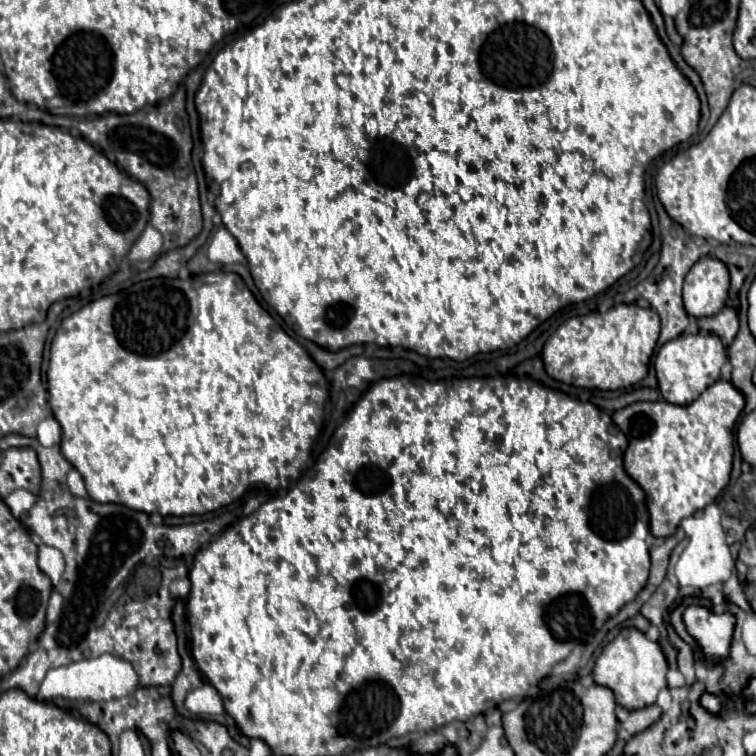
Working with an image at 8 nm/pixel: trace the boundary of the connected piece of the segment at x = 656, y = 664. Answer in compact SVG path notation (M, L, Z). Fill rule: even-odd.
M624 627L614 641L610 641L594 665L594 681L614 691L616 701L626 709L642 709L656 701L660 689L666 687L668 661L662 647L650 641L640 629Z

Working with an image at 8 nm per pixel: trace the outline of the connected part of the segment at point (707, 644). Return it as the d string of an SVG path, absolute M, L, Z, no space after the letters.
M690 605L684 611L684 625L688 633L698 641L702 647L706 661L716 663L720 657L728 655L728 647L732 643L734 631L734 615L730 613L710 613L706 607Z

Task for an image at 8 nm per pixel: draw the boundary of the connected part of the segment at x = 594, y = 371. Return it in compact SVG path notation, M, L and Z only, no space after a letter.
M620 303L604 313L590 313L566 319L546 341L542 359L546 373L556 381L614 391L630 387L646 377L650 357L660 333L660 317L654 309L642 309L636 303Z

